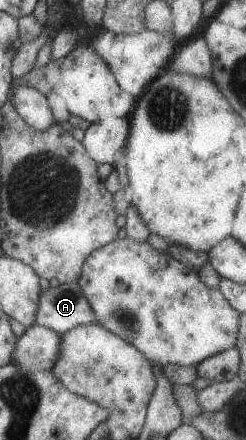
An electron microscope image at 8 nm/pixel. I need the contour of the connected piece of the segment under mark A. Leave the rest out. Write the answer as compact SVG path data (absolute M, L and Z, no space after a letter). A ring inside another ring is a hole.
M79 282L59 283L41 293L35 324L64 336L77 326L97 324L97 317Z

